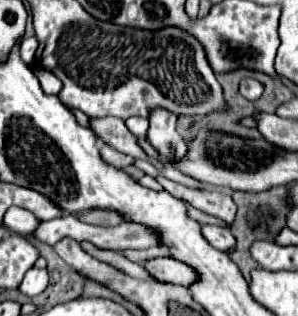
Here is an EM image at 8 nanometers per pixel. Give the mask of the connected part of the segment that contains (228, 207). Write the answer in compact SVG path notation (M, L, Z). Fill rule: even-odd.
M158 175L156 181L174 197L188 201L192 207L200 209L202 213L214 215L226 223L232 223L236 217L236 203L232 201L230 195L224 195L220 191L212 191L212 189L190 189L184 187L180 183L174 183L170 179L166 179L164 175Z

